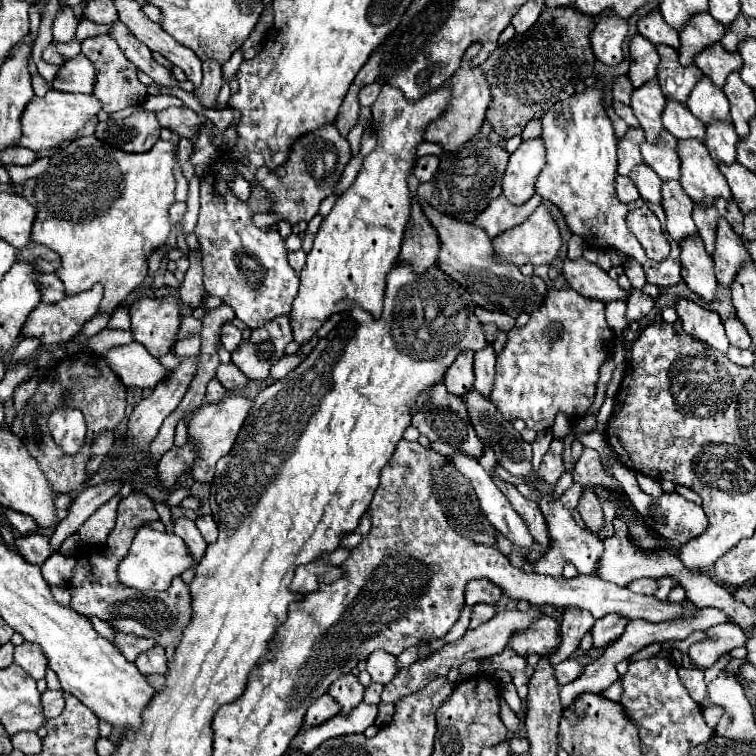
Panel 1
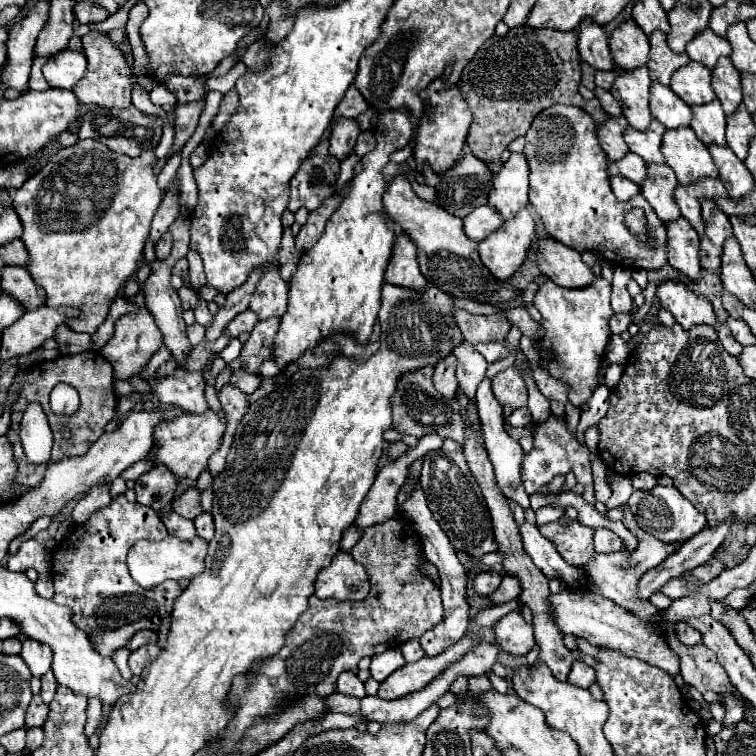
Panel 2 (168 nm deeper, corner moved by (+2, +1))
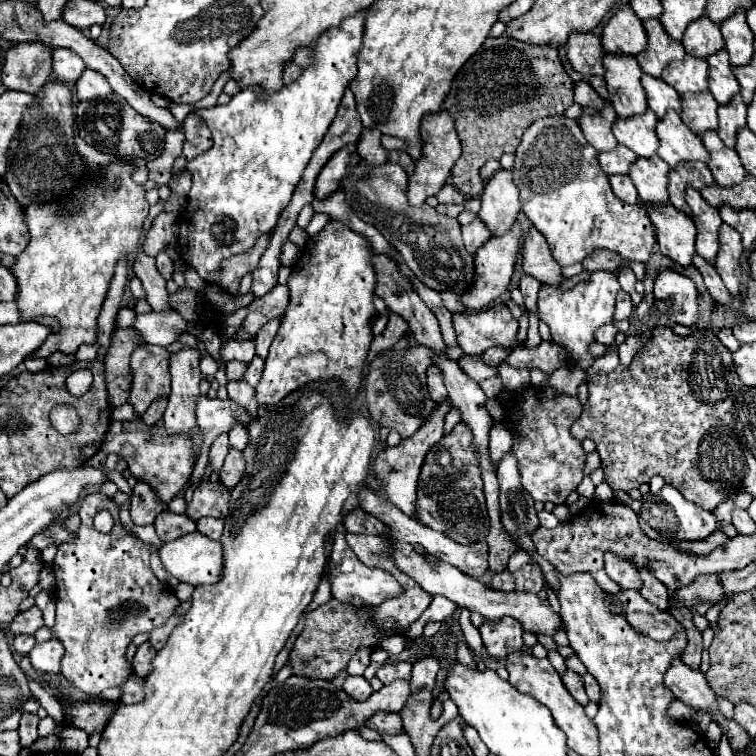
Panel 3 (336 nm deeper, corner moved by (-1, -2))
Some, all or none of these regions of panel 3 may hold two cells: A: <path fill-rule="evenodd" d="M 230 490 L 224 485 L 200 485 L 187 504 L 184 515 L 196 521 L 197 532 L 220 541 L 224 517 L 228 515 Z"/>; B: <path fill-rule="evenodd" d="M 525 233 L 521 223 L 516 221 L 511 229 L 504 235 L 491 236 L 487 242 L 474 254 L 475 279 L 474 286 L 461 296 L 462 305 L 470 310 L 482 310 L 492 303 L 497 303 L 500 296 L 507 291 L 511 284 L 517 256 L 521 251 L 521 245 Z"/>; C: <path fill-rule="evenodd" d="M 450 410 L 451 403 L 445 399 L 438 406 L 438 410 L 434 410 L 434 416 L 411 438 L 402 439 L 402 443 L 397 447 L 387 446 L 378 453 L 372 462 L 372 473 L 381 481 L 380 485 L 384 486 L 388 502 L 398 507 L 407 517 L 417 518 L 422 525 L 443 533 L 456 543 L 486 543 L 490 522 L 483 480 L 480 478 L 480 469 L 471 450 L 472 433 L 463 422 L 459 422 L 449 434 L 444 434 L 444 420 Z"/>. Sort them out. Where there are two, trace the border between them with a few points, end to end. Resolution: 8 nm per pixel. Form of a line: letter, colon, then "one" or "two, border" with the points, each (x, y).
A: two, border (223, 518), (202, 516), (196, 522)
B: one
C: two, border (444, 434), (426, 452), (420, 467), (417, 479), (417, 517)

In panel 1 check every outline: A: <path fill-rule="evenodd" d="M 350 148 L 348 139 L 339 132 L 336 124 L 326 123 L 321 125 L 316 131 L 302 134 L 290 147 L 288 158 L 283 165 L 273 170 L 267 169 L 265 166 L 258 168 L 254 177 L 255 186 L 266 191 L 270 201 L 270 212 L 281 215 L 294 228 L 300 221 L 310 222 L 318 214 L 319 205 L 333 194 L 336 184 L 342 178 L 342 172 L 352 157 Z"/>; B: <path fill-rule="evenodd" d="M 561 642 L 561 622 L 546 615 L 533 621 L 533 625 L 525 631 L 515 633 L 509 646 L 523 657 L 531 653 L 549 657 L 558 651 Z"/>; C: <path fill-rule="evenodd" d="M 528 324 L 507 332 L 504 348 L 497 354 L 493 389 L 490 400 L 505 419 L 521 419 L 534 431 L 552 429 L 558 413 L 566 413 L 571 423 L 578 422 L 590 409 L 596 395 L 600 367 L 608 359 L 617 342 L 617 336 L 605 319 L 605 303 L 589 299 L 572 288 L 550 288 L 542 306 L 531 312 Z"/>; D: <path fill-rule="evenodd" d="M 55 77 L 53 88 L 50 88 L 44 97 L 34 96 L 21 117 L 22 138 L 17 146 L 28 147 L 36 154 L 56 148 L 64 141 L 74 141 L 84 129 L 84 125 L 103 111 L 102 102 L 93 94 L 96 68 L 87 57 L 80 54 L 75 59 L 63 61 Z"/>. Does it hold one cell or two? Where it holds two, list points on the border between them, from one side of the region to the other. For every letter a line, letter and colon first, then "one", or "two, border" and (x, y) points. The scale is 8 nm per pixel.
A: one
B: one
C: one
D: two, border (52, 88), (64, 92), (92, 94)

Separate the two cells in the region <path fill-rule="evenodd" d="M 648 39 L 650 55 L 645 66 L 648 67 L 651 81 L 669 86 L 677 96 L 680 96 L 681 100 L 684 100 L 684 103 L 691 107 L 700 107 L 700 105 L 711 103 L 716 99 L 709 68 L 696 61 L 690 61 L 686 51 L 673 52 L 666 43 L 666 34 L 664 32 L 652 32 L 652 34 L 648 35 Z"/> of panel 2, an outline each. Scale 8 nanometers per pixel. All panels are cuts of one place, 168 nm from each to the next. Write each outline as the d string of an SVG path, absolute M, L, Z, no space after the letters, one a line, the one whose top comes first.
M661 31L648 35L650 55L645 66L648 67L651 81L669 86L672 74L691 62L685 52L673 52L666 43L666 34Z
M691 61L672 74L670 89L691 107L700 107L716 99L711 84L712 75L704 64Z

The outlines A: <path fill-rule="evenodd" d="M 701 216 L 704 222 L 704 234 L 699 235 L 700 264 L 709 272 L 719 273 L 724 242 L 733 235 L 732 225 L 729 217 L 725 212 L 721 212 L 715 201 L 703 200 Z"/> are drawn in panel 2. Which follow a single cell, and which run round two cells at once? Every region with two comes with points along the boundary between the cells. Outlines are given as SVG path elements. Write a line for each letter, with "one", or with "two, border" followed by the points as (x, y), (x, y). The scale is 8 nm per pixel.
A: one

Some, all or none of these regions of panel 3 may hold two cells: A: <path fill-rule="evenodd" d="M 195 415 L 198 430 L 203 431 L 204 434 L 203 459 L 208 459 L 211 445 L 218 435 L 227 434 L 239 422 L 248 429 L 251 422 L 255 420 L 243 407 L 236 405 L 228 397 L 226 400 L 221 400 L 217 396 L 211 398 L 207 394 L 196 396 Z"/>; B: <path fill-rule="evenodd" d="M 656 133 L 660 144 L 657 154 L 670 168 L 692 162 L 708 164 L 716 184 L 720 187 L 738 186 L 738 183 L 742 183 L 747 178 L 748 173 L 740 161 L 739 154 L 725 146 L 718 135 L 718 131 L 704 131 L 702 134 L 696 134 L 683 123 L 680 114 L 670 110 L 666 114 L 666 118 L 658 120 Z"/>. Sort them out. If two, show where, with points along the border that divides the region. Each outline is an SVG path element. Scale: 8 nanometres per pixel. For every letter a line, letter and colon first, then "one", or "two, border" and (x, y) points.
A: one
B: two, border (698, 134), (708, 152), (708, 164)

